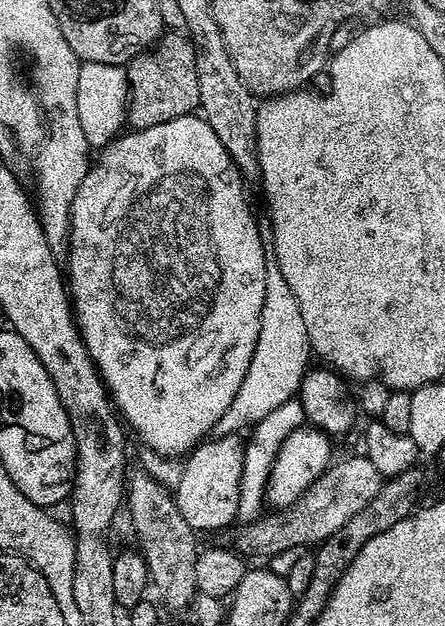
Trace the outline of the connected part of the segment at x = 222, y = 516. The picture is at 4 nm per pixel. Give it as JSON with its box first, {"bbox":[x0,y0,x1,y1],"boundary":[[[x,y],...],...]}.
{"bbox":[174,434,245,530],"boundary":[[[240,434],[221,435],[202,442],[185,459],[181,478],[174,487],[174,501],[179,514],[193,530],[218,530],[233,520],[238,496],[242,494],[245,445]]]}

